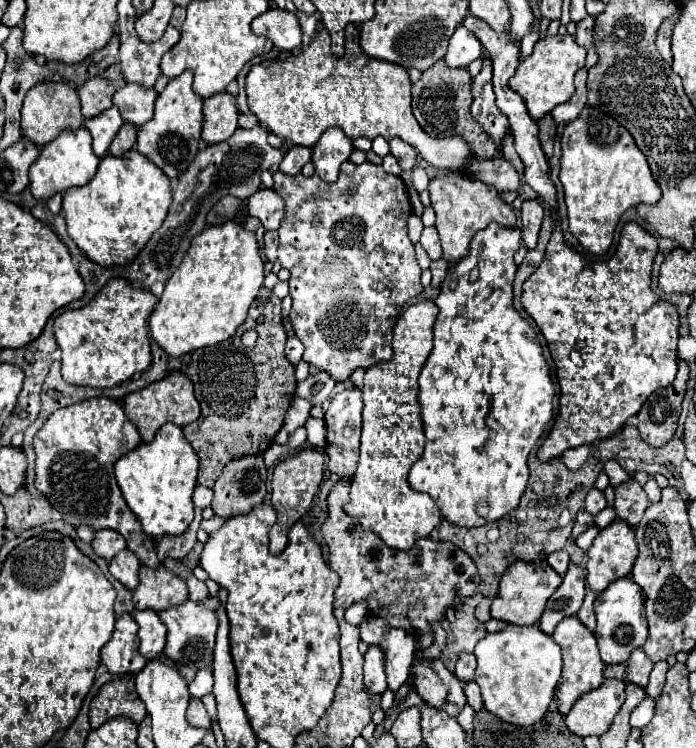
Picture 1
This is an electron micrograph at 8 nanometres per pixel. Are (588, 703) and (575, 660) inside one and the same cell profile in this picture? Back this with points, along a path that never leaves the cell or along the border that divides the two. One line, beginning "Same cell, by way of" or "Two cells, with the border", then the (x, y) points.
Two cells, with the border (565, 717), (571, 711), (573, 704), (583, 694), (592, 692), (606, 679)

